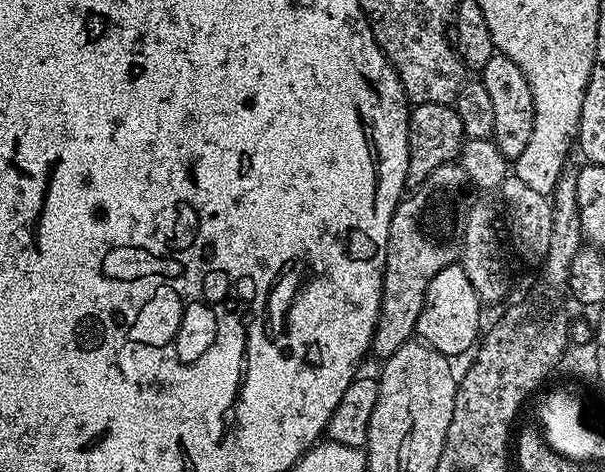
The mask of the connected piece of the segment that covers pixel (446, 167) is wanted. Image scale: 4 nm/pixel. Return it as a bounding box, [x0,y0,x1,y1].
[372,162,470,360]

